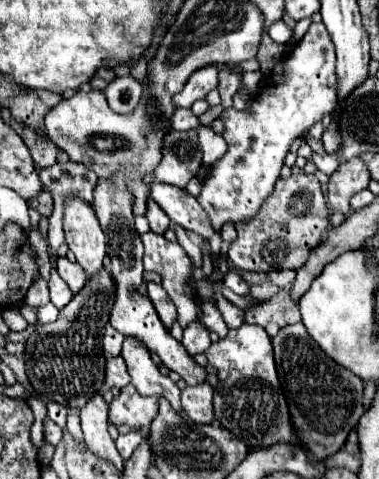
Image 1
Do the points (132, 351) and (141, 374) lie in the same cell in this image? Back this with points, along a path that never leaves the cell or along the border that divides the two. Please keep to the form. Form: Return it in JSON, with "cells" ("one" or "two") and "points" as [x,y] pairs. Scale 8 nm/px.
{"cells":"one","points":[[142,361]]}

